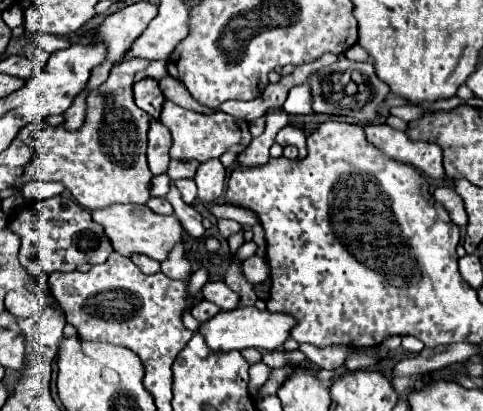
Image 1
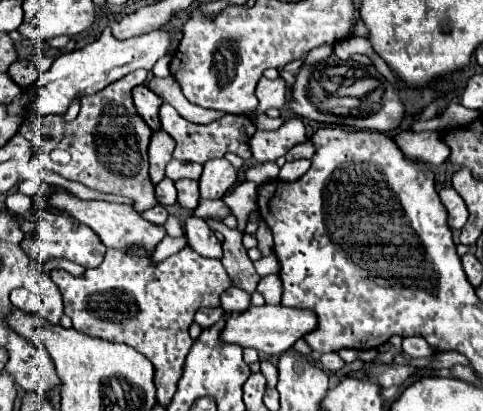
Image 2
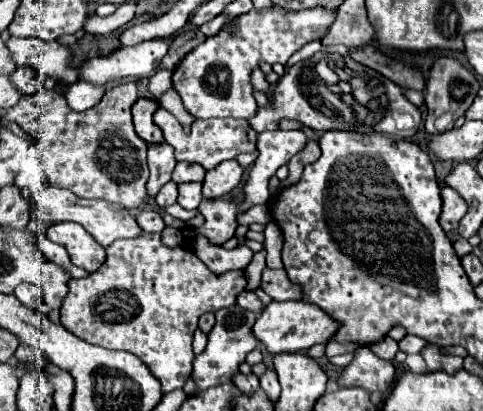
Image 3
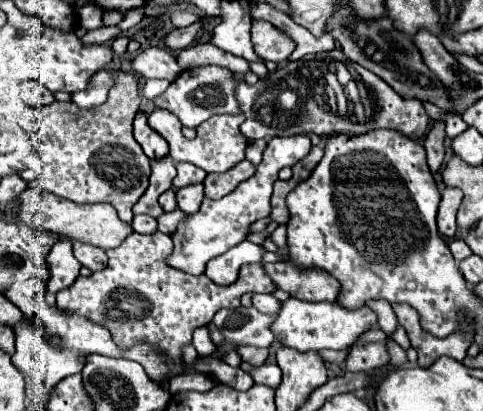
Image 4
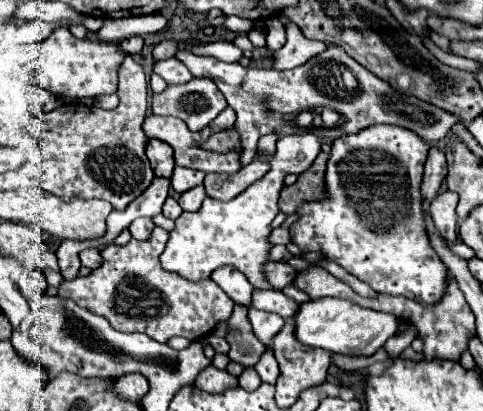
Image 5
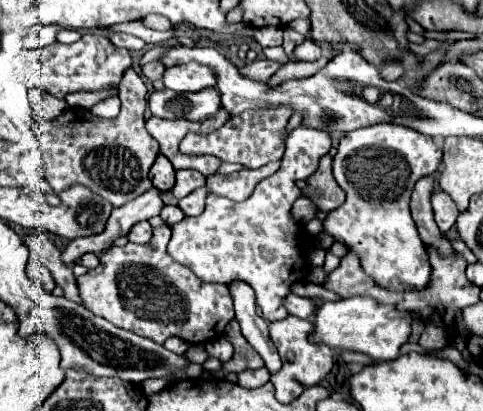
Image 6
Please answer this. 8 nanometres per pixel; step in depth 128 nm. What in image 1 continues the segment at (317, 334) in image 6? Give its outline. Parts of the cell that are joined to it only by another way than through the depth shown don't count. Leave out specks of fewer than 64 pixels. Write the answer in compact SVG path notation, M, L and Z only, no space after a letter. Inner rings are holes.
M240 306L230 312L218 312L212 320L200 326L200 334L206 338L206 344L212 352L230 352L230 350L244 350L244 348L272 352L278 350L290 338L290 330L294 326L296 326L296 318L290 314L258 310L254 306Z

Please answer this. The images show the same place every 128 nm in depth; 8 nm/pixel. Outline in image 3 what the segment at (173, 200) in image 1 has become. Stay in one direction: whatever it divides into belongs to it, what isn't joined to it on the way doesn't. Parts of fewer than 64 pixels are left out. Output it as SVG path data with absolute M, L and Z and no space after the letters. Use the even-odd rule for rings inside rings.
M196 240L196 252L194 252L214 274L224 274L230 270L244 270L254 252L246 246L240 244L234 250L226 250L226 248L216 248L212 244L208 244L208 240Z

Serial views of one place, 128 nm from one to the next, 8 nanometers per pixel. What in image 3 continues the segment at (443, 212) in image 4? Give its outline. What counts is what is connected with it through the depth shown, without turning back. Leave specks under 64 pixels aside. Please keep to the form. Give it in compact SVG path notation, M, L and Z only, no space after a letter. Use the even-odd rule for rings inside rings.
M450 186L442 188L442 214L440 214L440 226L444 228L444 232L456 230L460 218L466 212L466 202L464 198Z

